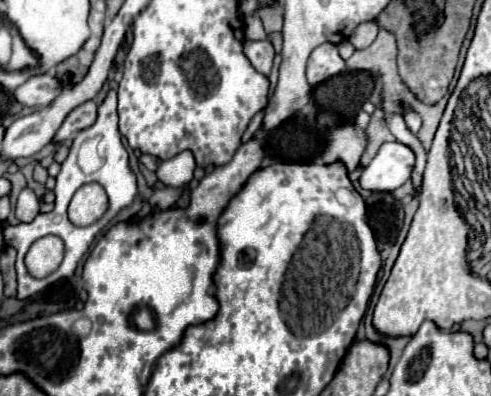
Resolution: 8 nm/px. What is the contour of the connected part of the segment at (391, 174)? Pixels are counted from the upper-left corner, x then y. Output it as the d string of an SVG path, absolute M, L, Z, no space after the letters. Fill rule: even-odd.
M383 143L377 155L363 167L359 185L371 193L393 193L411 179L415 155L403 143Z

